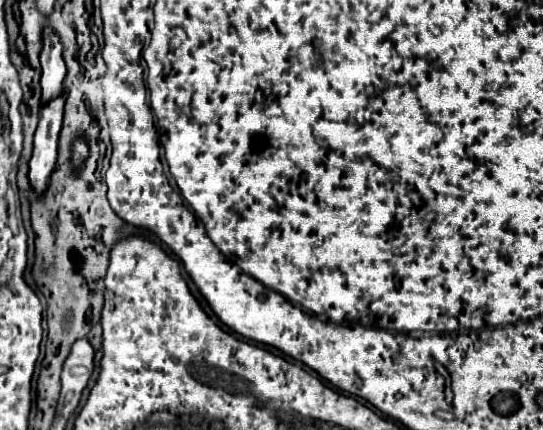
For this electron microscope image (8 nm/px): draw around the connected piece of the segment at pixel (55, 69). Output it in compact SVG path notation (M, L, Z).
M45 27L43 31L43 51L41 51L41 67L43 67L43 75L41 75L41 87L43 87L43 97L41 103L47 105L51 99L59 97L65 93L65 63L61 57L61 45L59 45L59 37L55 37L55 33L51 33L49 27Z

